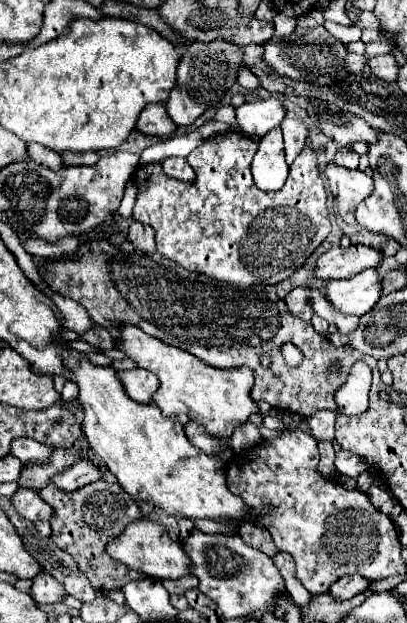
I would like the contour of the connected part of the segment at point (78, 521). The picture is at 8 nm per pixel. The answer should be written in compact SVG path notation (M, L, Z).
M101 479L73 493L65 493L55 489L53 485L47 485L43 491L39 491L39 497L53 507L53 517L49 521L53 529L51 533L53 543L63 551L67 551L77 561L79 569L87 575L87 579L93 583L95 589L99 591L121 589L123 585L145 577L143 573L131 571L123 563L111 559L105 551L105 545L111 539L115 539L117 533L123 533L127 523L141 517L141 509L137 507L135 499L131 499L131 495L127 495L117 481Z

